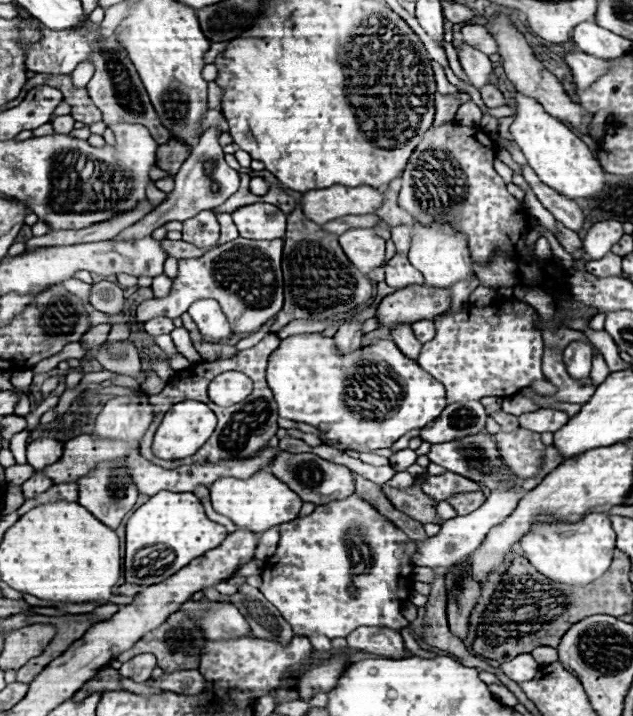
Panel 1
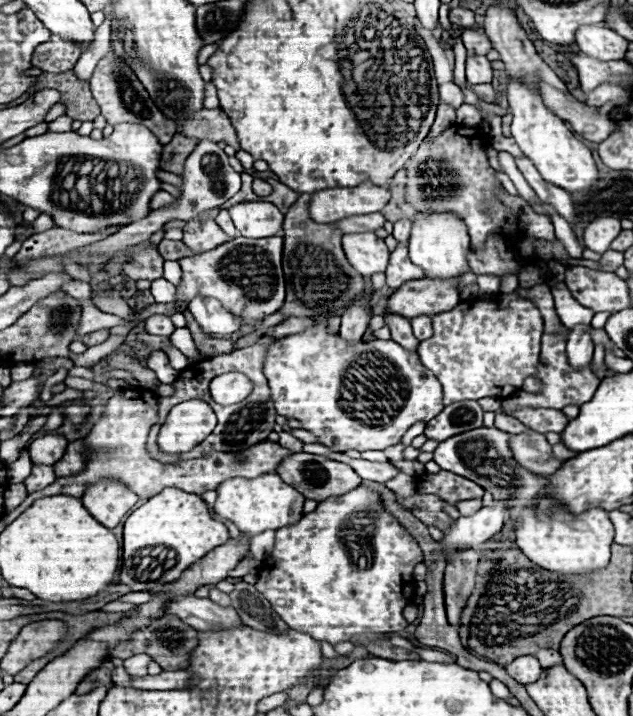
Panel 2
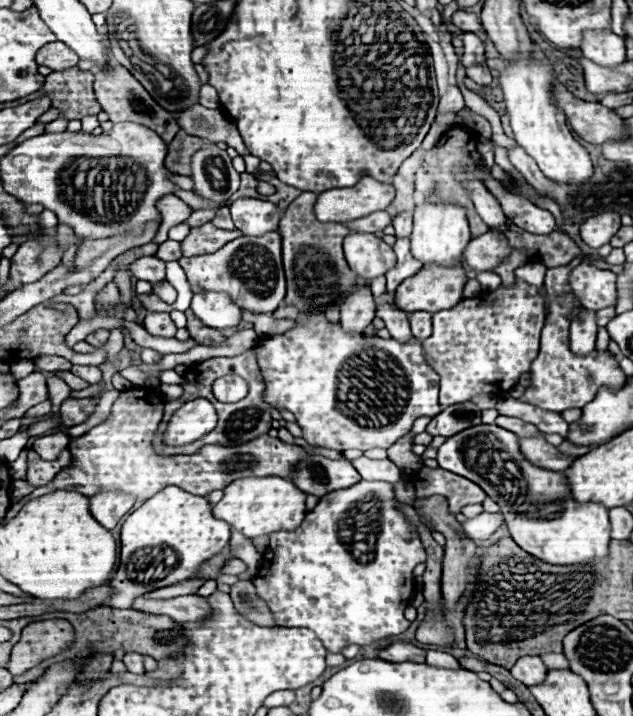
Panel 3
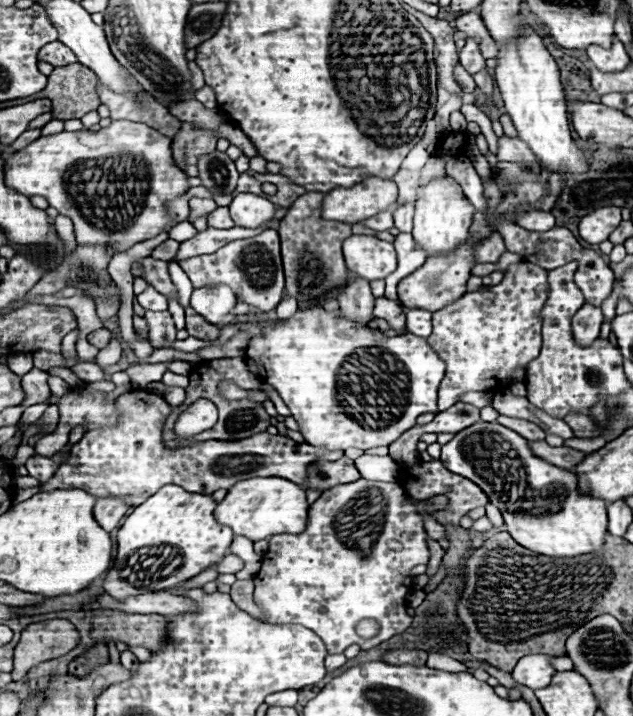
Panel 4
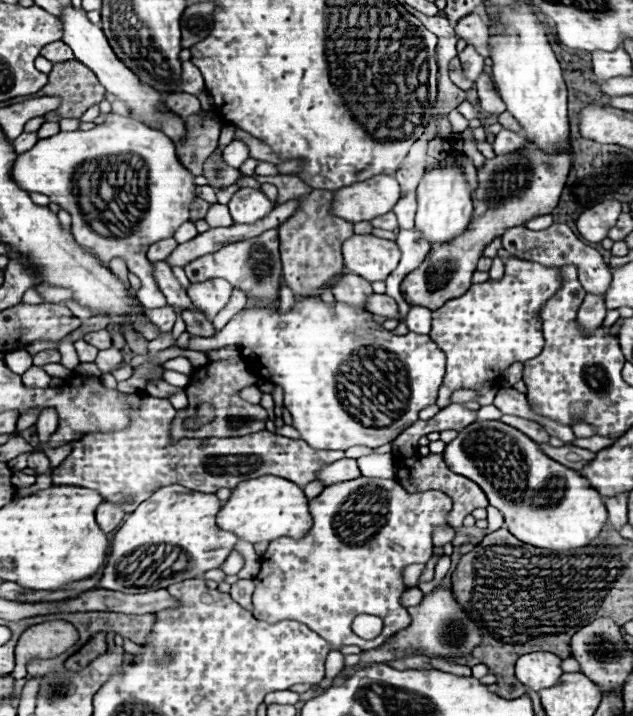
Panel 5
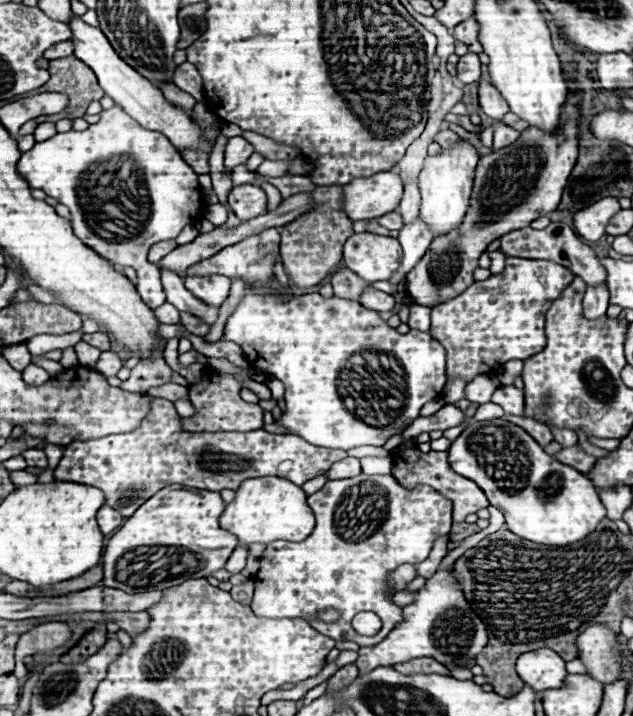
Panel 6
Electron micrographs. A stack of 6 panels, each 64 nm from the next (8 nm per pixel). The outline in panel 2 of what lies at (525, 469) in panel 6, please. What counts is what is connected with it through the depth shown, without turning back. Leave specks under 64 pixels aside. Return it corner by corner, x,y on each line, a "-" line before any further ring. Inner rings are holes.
482,426
482,428
476,428
472,432
464,432
460,436
452,436
452,440
444,440
438,444
438,448
434,450
434,462
442,470
464,476
464,478
480,484
484,490
492,492
494,498
506,500
510,504
510,518
520,522
516,526
516,544
528,556
528,560
532,560
536,566
540,566
548,572
564,574
564,576
590,576
592,572
598,572
600,568
608,566
610,546
614,542
614,528
612,528
612,522
608,520
608,512
604,512
602,508
590,508
590,510
574,516
564,506
558,506
554,500
548,500
548,498
538,500
538,504
536,504
536,496
546,486
548,478
530,474
512,460
506,432
502,432
498,428
484,428

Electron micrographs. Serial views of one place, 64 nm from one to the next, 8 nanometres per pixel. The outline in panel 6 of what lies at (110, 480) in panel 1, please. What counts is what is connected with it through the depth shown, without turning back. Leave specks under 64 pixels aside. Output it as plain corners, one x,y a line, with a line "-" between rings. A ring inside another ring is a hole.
104,504
98,510
98,526
100,526
100,530
104,534
110,534
116,528
120,528
122,526
122,520
124,520
124,516
120,512
116,512
114,508
108,508
108,504

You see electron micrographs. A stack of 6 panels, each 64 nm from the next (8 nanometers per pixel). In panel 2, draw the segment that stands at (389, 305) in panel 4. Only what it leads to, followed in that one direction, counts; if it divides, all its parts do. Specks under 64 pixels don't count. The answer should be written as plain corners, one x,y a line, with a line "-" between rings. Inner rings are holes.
384,314
384,320
390,326
394,342
398,342
402,348
408,348
408,350
418,348
420,340
416,340
416,336
412,336
410,320
404,320
402,316
396,316
396,314

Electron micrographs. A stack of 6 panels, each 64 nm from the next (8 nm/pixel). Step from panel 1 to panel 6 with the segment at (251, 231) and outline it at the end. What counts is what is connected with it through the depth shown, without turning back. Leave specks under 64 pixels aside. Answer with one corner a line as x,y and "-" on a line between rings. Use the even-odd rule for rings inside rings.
242,184
238,188
232,188
228,194
228,206
240,222
252,220
268,212
268,200
264,190
252,184

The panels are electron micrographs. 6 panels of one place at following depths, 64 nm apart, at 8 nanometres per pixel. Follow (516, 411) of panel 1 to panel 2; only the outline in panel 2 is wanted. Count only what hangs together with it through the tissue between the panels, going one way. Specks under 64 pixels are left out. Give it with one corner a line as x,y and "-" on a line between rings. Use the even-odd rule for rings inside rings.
544,334
542,336
542,352
540,352
540,364
538,364
538,380
542,380
544,388
542,388
542,394
530,394
530,392
524,392
520,390
516,396
512,398
506,398
502,402
502,406
510,408
510,410
516,410
516,408
554,408
554,410
562,410
564,406
582,406
584,402
588,402
588,398
594,396
598,384
600,384
600,378
592,372
592,368
584,368
584,370
572,370
572,366
568,364
568,358
566,358
566,342
562,336
558,334

